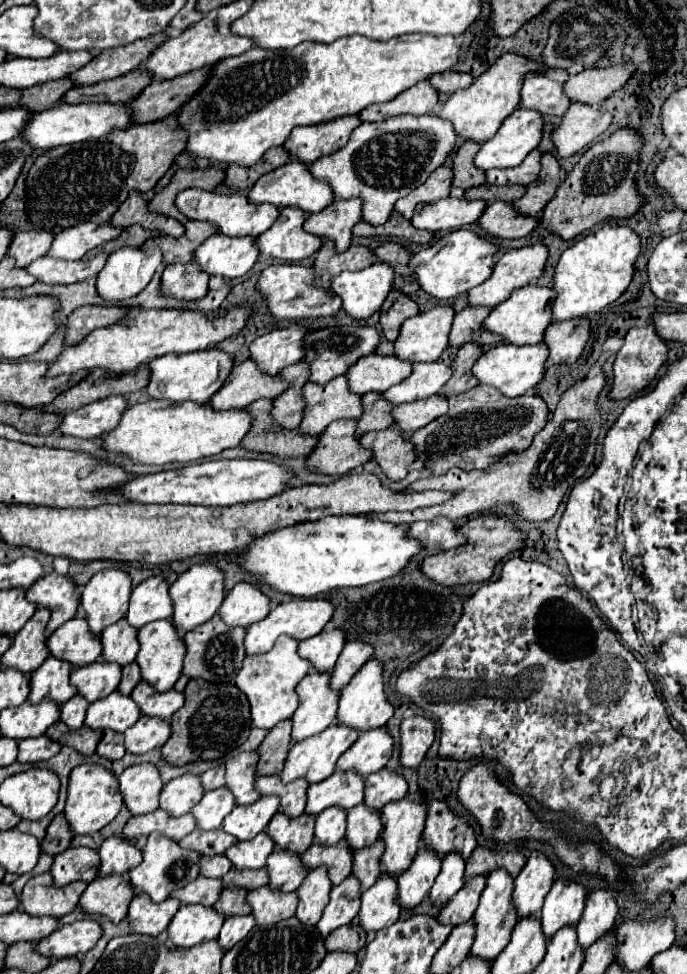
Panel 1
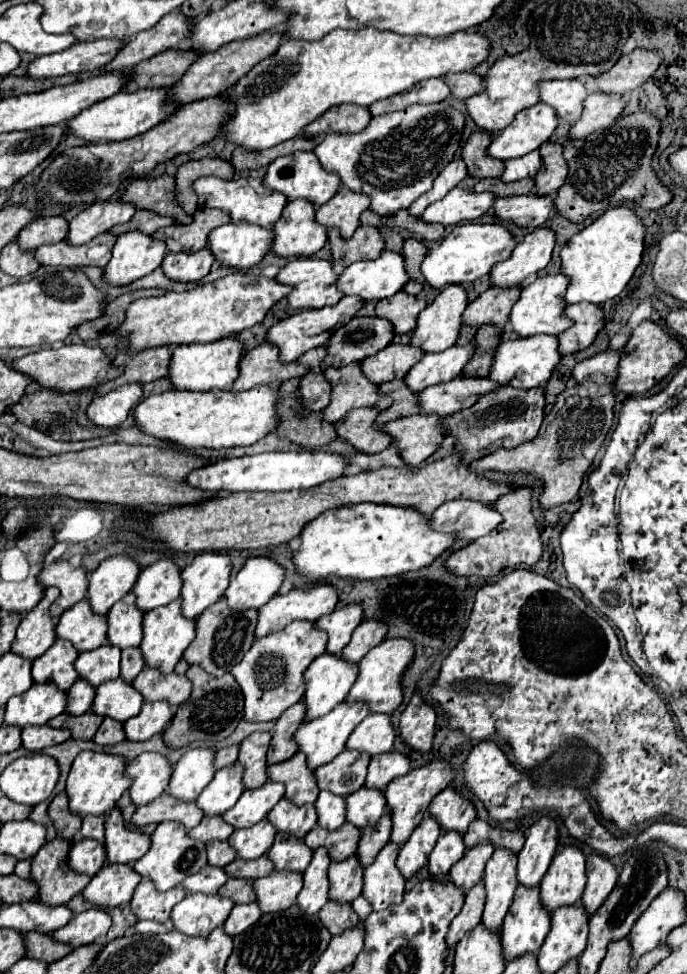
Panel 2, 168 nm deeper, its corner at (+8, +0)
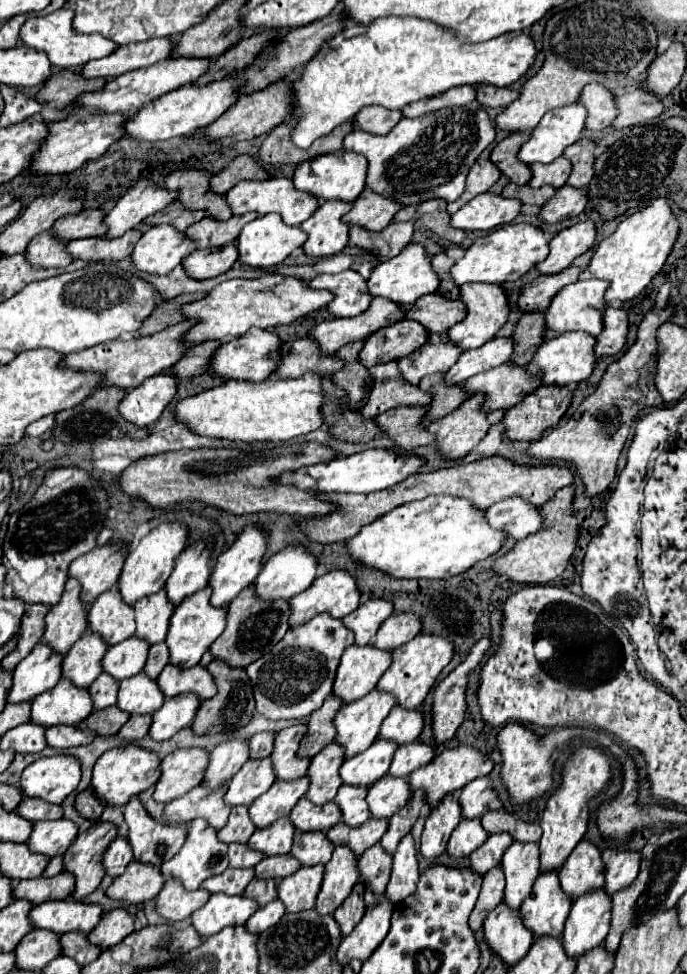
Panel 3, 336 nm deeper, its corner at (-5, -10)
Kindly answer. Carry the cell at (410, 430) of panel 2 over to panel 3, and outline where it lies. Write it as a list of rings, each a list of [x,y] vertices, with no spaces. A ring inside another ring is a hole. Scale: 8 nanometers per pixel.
[[[469,398],[459,410],[427,426],[427,430],[437,434],[435,444],[453,460],[467,456],[491,428],[487,414],[479,410],[479,402],[483,402],[483,398]]]

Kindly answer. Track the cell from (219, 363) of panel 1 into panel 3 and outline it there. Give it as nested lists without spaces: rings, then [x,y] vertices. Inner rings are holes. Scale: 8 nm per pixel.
[[[251,328],[247,334],[219,346],[219,350],[215,352],[215,358],[211,360],[213,376],[223,378],[223,380],[261,382],[275,372],[275,366],[279,366],[279,346],[281,346],[281,340],[275,332]]]

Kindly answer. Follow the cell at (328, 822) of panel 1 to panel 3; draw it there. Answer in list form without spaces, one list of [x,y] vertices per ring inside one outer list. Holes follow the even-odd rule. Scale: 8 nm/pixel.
[[[341,786],[337,796],[335,796],[335,802],[341,806],[341,812],[343,812],[343,822],[347,826],[361,826],[369,816],[369,806],[367,806],[367,786]]]

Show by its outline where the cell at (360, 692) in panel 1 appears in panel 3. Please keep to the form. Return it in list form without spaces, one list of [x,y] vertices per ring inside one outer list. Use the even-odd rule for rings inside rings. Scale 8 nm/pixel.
[[[419,634],[411,642],[405,642],[403,646],[393,650],[393,664],[379,680],[377,690],[395,694],[399,700],[399,706],[419,708],[427,692],[437,682],[437,676],[441,674],[441,670],[451,662],[451,658],[453,658],[453,646],[451,642],[447,642],[447,638],[439,638],[433,634]]]

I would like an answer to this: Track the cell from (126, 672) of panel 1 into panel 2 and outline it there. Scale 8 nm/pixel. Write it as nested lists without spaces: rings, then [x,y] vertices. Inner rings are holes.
[[[140,648],[122,650],[122,660],[120,660],[120,678],[122,680],[132,682],[142,668],[144,668],[144,660],[140,654]]]

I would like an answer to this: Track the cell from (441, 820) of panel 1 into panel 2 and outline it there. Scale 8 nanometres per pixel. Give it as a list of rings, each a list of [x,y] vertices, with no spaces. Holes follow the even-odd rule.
[[[448,786],[430,802],[428,816],[434,816],[444,832],[454,830],[458,834],[466,834],[468,826],[476,818],[476,812],[468,800],[464,800],[452,786]]]

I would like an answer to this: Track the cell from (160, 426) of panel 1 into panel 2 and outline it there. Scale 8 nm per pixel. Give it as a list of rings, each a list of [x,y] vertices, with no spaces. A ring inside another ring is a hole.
[[[258,386],[246,392],[232,394],[228,390],[212,390],[212,392],[188,392],[188,390],[168,390],[156,396],[148,396],[138,402],[132,412],[134,428],[140,432],[178,444],[188,450],[196,448],[234,448],[234,446],[250,446],[262,440],[276,426],[276,400],[278,386]]]

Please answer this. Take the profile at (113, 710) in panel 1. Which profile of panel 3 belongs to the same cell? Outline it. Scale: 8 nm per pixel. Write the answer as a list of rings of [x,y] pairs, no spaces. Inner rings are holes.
[[[143,672],[119,682],[117,706],[129,714],[153,714],[163,706],[163,702],[165,698],[159,690],[157,680],[147,678]]]

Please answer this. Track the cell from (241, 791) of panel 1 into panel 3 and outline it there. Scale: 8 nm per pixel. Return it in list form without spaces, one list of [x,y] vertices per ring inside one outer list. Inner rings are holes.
[[[295,724],[277,734],[271,760],[273,760],[279,780],[293,780],[293,778],[301,778],[307,774],[311,758],[297,756],[299,742],[305,732],[307,732],[307,724]]]

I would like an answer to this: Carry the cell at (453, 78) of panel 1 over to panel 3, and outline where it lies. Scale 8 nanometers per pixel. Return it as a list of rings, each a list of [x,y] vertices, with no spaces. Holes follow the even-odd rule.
[[[487,84],[477,86],[477,102],[481,106],[507,108],[511,102],[515,102],[517,96],[519,96],[519,92],[511,90],[511,88],[497,88],[497,86],[487,86]]]

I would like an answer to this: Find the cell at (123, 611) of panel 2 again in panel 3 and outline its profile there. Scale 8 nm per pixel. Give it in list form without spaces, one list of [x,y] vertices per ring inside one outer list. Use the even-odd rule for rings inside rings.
[[[163,590],[135,602],[135,636],[145,638],[149,644],[163,642],[169,630],[169,618],[173,610],[175,606],[167,602],[167,594],[163,594]]]

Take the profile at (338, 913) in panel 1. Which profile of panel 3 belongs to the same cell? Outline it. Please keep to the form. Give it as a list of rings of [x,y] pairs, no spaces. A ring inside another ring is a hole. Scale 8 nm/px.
[[[379,842],[371,848],[367,848],[359,856],[359,874],[367,878],[375,896],[385,892],[385,886],[387,886],[389,874],[391,874],[391,864],[393,864],[393,856],[387,854],[383,850],[383,846],[379,846]]]

